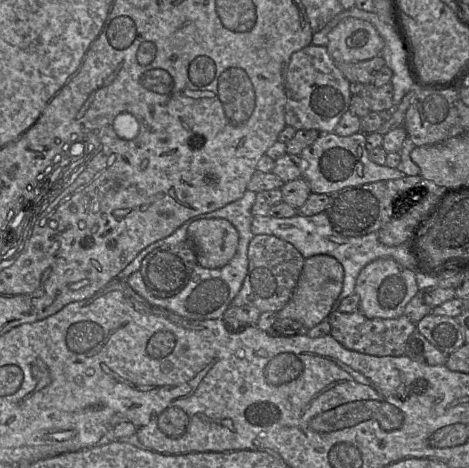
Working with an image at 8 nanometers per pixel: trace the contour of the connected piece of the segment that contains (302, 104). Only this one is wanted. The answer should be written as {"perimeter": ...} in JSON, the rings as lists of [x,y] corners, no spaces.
{"perimeter":[[[310,44],[292,54],[284,75],[287,97],[285,122],[293,128],[334,133],[341,117],[349,109],[350,82],[338,69],[325,46]]]}

